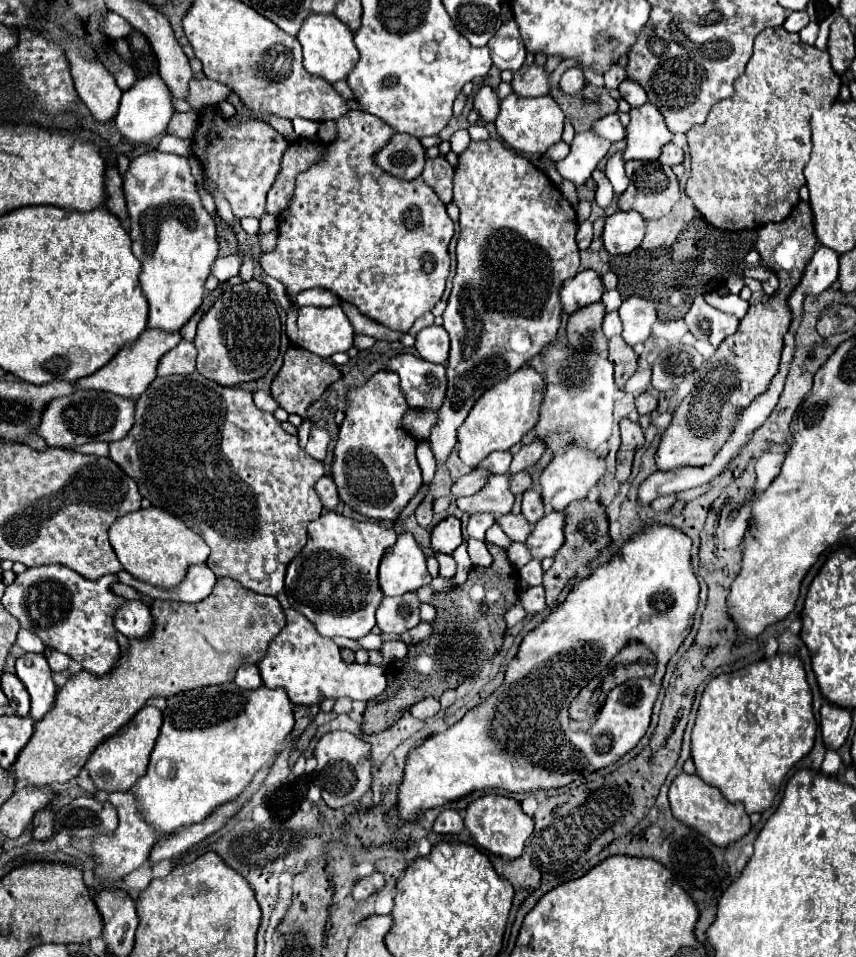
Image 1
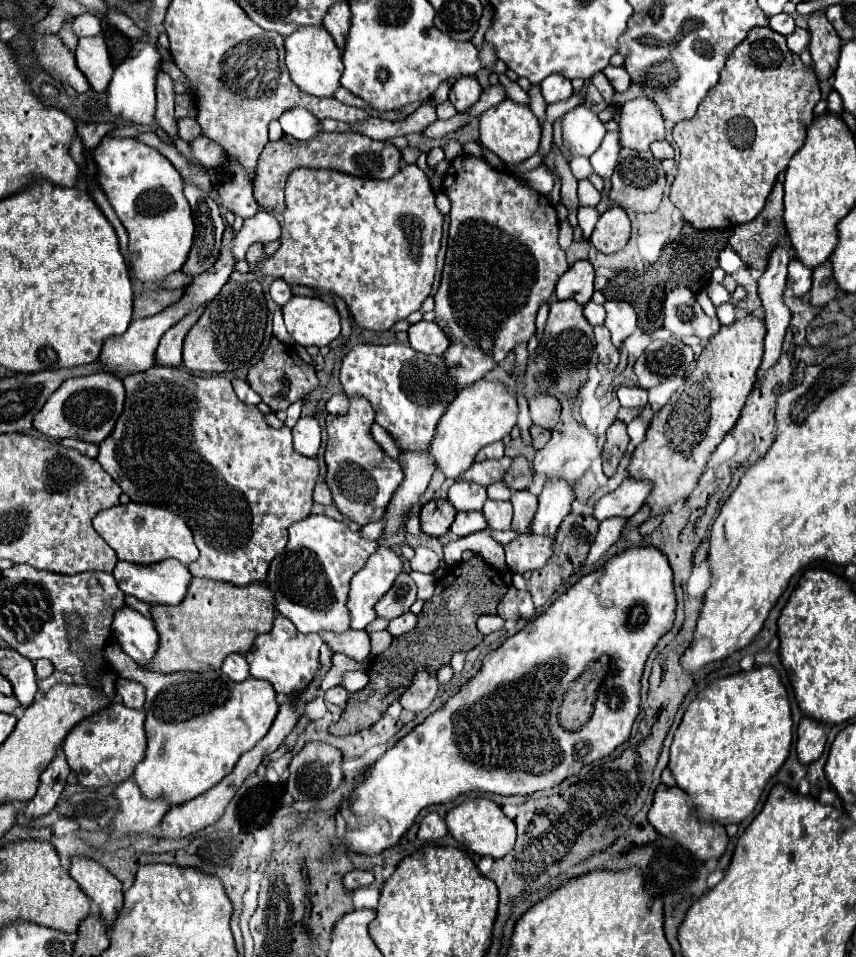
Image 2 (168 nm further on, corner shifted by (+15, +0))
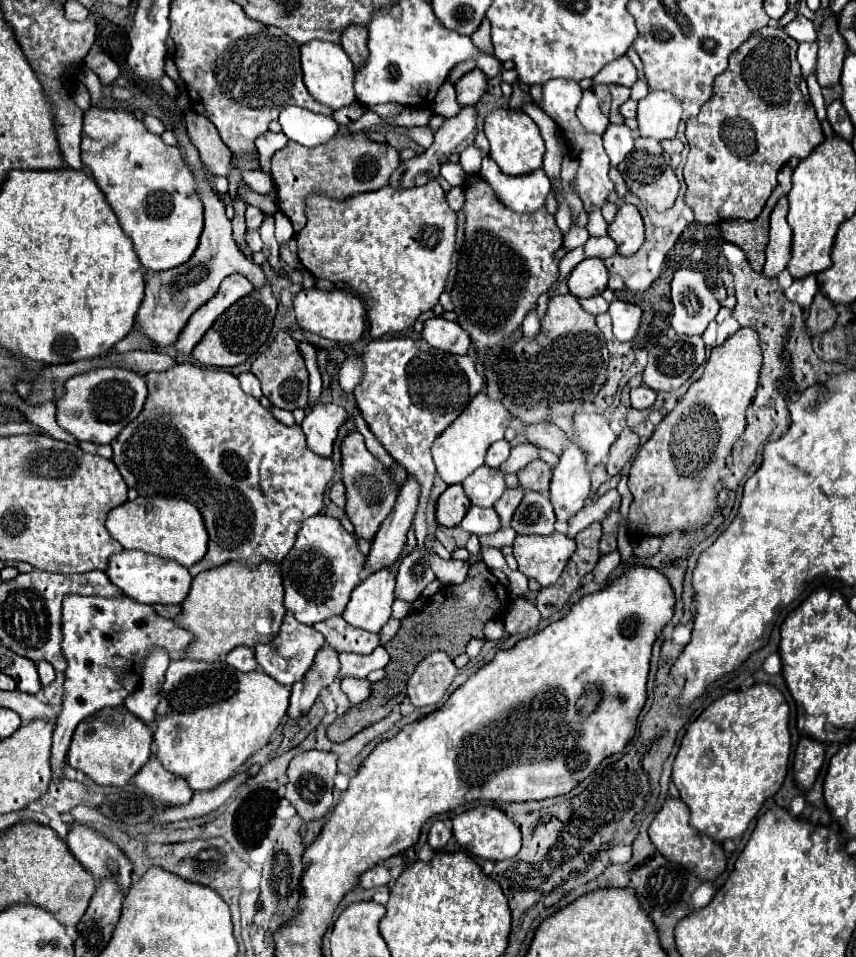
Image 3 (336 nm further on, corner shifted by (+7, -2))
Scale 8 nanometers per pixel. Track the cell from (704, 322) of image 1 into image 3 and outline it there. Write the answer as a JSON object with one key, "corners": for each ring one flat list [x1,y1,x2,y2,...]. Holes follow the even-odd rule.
{"corners":[[677,270,671,280,671,326,677,334,703,334,719,312,719,302,705,286,705,276,693,270]]}

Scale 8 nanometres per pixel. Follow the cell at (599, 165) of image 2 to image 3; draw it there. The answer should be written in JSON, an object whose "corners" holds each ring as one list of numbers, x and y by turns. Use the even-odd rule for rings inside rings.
{"corners":[[611,124,607,128,607,132,603,134,603,144,605,144,605,150,611,158,611,166,615,168,619,162,625,160,625,156,633,150,633,130,629,130,625,124]]}

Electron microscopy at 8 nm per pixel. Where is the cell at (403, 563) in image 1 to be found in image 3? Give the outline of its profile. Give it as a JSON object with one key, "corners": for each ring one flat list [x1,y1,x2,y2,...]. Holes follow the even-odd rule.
{"corners":[[391,568,373,572,351,594,343,612,345,622,367,632,379,632,391,616,395,590,395,572]]}

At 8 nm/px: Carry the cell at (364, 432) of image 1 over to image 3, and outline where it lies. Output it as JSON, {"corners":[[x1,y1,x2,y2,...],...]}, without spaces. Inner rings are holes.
{"corners":[[351,432,341,442,341,476,345,482,345,490,347,490,345,512,355,526,355,536,371,540,377,534,381,522,393,510,397,494,399,494,399,484,391,478,389,470,365,448,363,436,359,432]]}

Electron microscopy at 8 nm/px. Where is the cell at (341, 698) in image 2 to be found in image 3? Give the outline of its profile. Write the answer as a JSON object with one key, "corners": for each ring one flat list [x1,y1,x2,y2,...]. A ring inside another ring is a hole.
{"corners":[[343,678,341,680,341,690,347,694,351,704,359,704,365,698,369,698,369,682,367,680,357,680,357,678]]}

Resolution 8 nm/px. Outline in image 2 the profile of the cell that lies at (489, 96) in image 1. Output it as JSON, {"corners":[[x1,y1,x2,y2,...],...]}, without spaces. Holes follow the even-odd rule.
{"corners":[[465,76,465,78,459,78,451,86,451,90,449,90,449,102,459,112,465,112,471,104,475,104,479,100,479,94,481,94,479,82,473,76]]}

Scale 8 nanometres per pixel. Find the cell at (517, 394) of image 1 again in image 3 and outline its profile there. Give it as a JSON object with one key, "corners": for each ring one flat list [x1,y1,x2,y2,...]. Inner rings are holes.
{"corners":[[485,392,477,394,473,398,473,402,469,402,469,406,461,412,457,422,453,422,453,426,447,426,443,430,441,438,437,438,437,442,433,442,433,446,431,446,431,454,433,454,437,472,443,478,443,482,461,484,469,474,475,472,475,468,483,466,487,448,493,442,503,438,511,420,513,420,513,416,509,414,509,410,505,410,505,406,501,402,491,400]]}

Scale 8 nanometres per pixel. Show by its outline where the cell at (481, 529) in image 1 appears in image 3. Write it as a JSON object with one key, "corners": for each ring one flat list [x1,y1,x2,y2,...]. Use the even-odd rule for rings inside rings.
{"corners":[[471,506,469,512,465,514,465,518,461,520,461,528,469,534,475,536,483,536,483,534,493,534,501,528,499,524,499,516,493,508,479,508,479,506]]}

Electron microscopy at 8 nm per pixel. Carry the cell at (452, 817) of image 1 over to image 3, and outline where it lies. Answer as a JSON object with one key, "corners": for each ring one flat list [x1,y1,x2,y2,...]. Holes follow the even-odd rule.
{"corners":[[437,820,437,822,431,826,431,830,429,830,429,846,431,846,433,850,441,850,441,848,449,842,451,836,453,836,451,830,449,830,441,820]]}

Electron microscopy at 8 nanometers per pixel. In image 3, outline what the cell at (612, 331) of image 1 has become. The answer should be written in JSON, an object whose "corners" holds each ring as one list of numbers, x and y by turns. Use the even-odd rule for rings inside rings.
{"corners":[[593,296,593,298,585,298,585,300,579,300,581,302,581,306,589,312,589,314,593,314,593,316,599,316,599,314,605,314,607,312,607,308,609,308,609,304,601,298,601,296]]}

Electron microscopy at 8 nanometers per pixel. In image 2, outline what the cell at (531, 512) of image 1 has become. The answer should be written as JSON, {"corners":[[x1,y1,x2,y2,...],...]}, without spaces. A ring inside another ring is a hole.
{"corners":[[529,490,513,492,511,504,513,504,513,510,515,510,511,528,519,534,527,534,529,526,533,522,533,516,537,512,537,496,533,496]]}

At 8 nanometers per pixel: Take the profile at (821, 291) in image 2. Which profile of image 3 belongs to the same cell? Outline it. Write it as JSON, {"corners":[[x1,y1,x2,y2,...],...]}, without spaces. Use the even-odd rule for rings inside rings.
{"corners":[[821,290,815,294,813,304,809,308,809,316,807,316,807,328,811,334,817,332,825,332,829,330,837,320,837,310,835,310,835,302,831,302]]}

